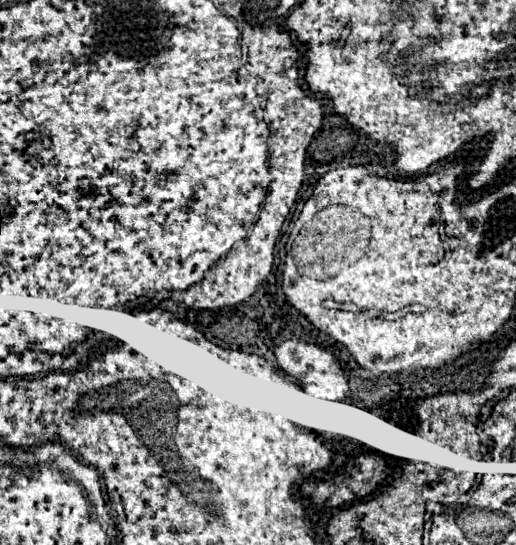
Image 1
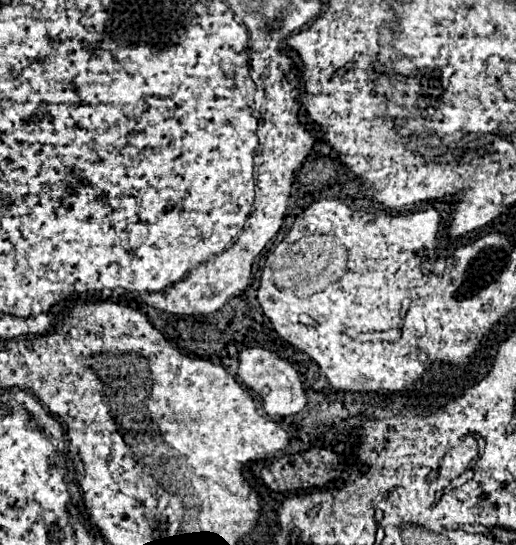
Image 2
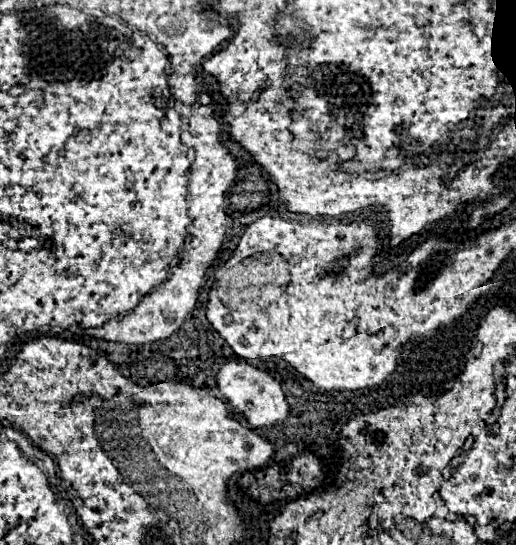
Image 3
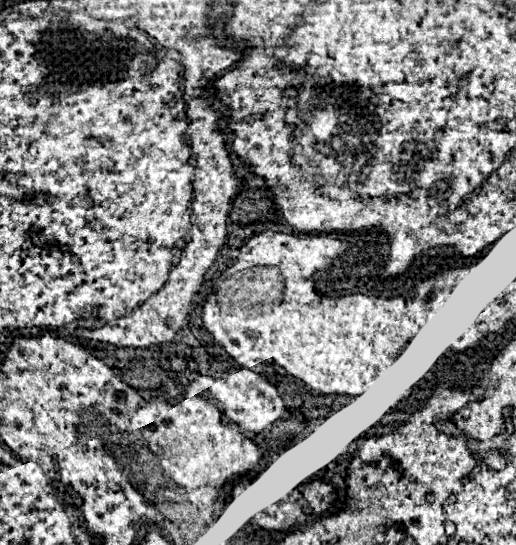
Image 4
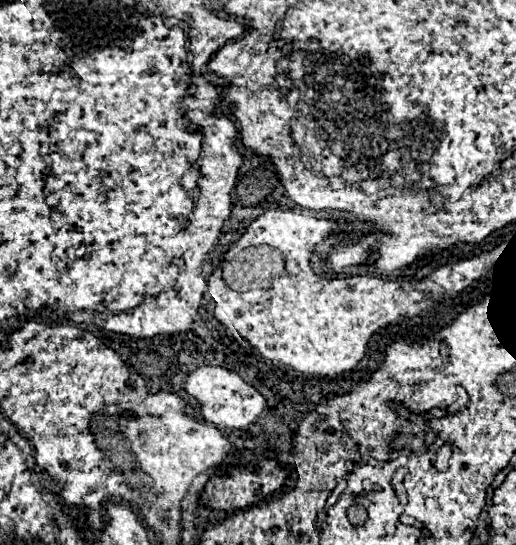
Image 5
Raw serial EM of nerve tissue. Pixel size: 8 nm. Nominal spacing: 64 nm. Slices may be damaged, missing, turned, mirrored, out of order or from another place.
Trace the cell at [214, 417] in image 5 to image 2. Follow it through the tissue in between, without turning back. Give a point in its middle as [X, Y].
[277, 381]

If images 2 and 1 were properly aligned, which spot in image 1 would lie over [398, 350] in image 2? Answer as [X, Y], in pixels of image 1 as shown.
[428, 318]

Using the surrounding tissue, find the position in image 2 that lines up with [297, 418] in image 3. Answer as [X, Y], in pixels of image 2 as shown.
[308, 411]

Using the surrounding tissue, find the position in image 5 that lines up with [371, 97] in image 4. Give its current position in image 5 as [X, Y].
[381, 70]

